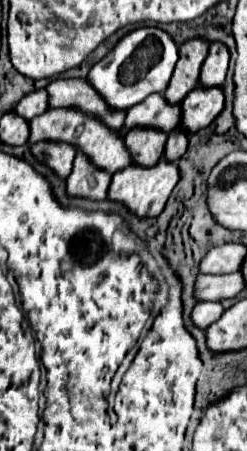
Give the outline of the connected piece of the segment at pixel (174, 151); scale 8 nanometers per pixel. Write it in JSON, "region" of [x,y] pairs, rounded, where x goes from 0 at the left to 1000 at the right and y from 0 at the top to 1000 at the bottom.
{"region":[[[704,284],[680,297],[680,315],[672,315],[672,333],[664,333],[664,350],[680,359],[713,359],[753,341],[753,324],[761,324],[761,297],[753,293],[721,293],[721,284]]]}

